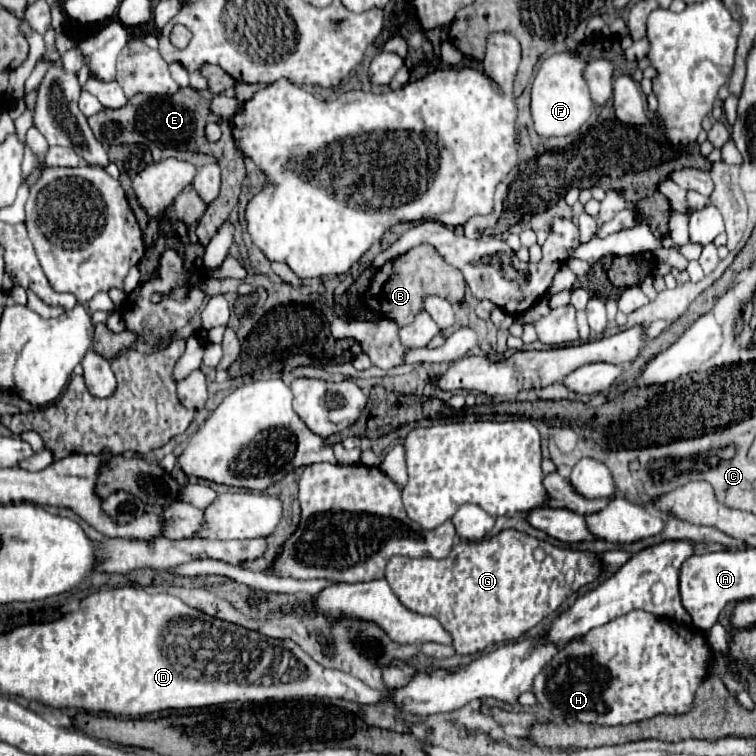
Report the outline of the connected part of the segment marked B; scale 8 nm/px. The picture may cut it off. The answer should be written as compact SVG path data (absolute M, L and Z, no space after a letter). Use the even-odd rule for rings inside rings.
M418 245L408 253L404 253L402 257L396 257L394 261L388 261L378 269L366 293L366 303L374 311L394 319L400 327L404 327L414 319L416 313L422 311L422 299L426 295L440 295L452 303L462 301L464 279L462 279L462 273L458 273L458 269L454 269L452 265L446 265L446 261L438 257L438 251L432 245Z

